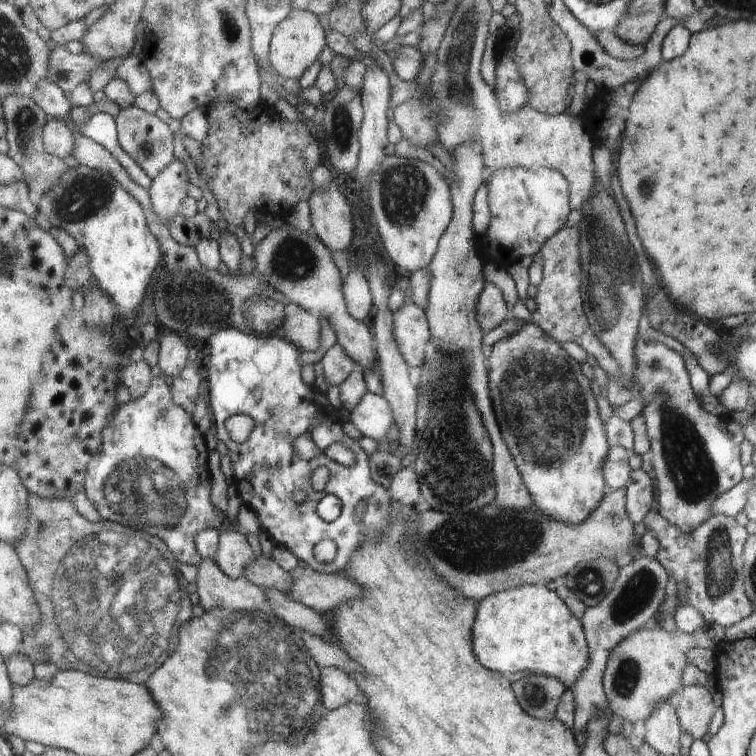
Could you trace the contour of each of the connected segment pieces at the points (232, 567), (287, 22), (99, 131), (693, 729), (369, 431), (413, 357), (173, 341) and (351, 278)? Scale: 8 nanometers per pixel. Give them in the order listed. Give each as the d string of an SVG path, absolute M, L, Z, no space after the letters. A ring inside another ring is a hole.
M224 524L218 529L219 541L213 558L219 569L233 579L242 577L245 566L255 557L246 537Z
M292 10L285 20L276 26L270 42L270 64L283 80L300 79L304 70L318 60L322 48L326 44L324 28L320 26L316 14L304 10Z
M99 112L94 114L85 125L76 124L79 130L90 138L97 140L111 150L116 158L128 169L128 172L138 177L141 185L150 190L154 184L154 179L132 158L122 146L119 139L119 128L117 125L117 117L111 116L109 113Z
M686 685L674 700L680 728L694 740L707 737L708 726L717 710L711 694L704 686Z
M368 391L356 404L356 408L344 417L351 421L364 437L374 440L382 447L387 445L386 436L390 434L394 420L392 410L383 396Z
M416 304L404 305L396 312L392 312L392 322L394 342L404 362L408 367L420 366L424 362L426 350L432 339L429 318L425 310Z
M163 333L159 336L161 346L159 365L161 374L168 379L178 376L178 373L187 365L188 348L184 346L186 339L176 333Z
M350 269L350 272L346 274L344 298L349 314L358 321L365 321L373 315L371 291L362 270Z

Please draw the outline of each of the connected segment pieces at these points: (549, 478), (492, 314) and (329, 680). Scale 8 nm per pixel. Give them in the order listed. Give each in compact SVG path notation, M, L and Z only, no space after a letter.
M526 323L520 328L520 332L514 332L512 336L500 340L500 342L494 344L494 346L487 350L490 356L490 367L492 373L489 378L489 396L491 397L491 406L494 412L502 440L506 444L516 468L519 470L520 476L526 489L532 496L533 507L538 513L546 514L550 516L552 520L556 522L564 522L564 524L582 524L586 522L586 518L590 518L590 514L598 509L603 501L604 496L604 478L602 476L602 466L604 466L604 460L608 460L608 444L609 440L606 440L606 430L604 430L604 424L598 416L598 406L596 406L596 400L594 400L594 394L590 390L590 384L588 384L588 378L580 372L580 364L574 362L566 350L560 346L560 343L554 340L550 340L550 335L545 334L545 330L542 327L534 324Z
M486 282L484 290L478 296L478 304L476 304L476 320L483 334L498 328L506 321L506 313L508 312L507 303L500 288Z
M322 667L320 672L322 703L327 711L346 705L360 694L356 682L344 670Z

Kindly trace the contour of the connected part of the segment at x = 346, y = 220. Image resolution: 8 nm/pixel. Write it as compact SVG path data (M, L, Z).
M334 184L316 189L307 200L311 208L312 232L330 249L346 251L354 236L352 204Z

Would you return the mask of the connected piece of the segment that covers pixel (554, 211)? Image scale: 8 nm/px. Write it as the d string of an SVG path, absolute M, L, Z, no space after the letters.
M504 168L487 184L492 219L483 237L489 260L502 256L506 262L519 262L524 256L534 257L544 242L564 227L572 210L568 182L550 168Z

